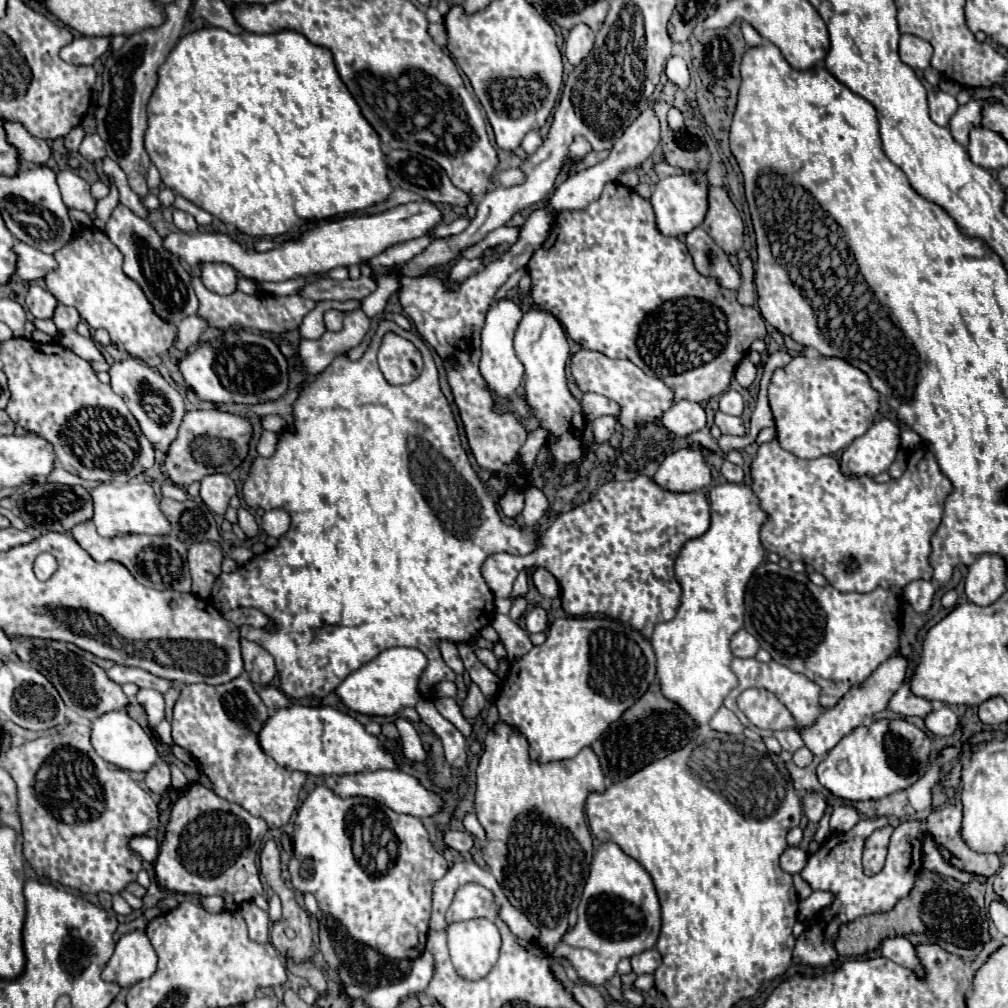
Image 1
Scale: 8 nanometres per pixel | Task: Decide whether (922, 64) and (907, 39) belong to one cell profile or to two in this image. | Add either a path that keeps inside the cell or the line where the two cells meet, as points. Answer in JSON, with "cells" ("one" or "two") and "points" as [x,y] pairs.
{"cells":"one","points":[[916,51]]}

